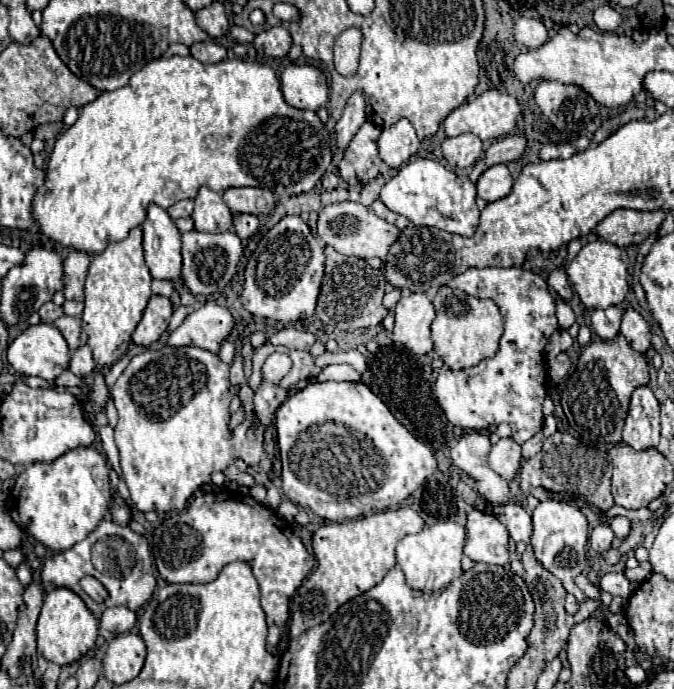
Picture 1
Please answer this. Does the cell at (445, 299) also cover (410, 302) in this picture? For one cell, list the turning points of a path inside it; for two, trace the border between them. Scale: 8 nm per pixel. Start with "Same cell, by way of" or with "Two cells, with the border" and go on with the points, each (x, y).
Two cells, with the border (431, 297), (433, 307), (436, 311), (435, 319), (433, 319), (430, 328), (431, 339), (434, 343), (434, 350)

